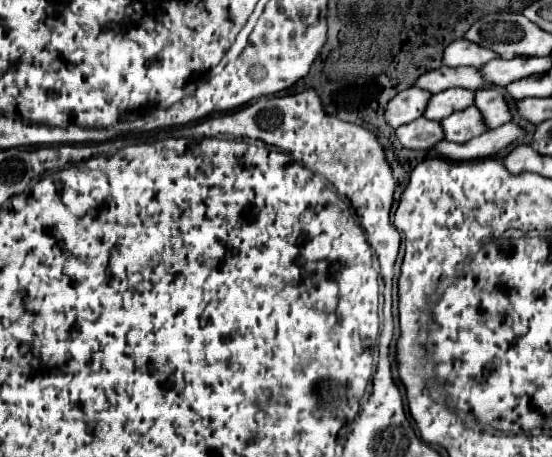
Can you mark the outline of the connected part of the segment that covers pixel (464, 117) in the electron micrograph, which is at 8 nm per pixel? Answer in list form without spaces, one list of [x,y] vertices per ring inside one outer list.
[[[473,105],[445,117],[441,121],[441,127],[443,127],[445,139],[455,141],[455,143],[465,143],[465,141],[469,141],[469,139],[473,139],[485,131],[483,119],[479,117],[477,107],[473,107]]]

